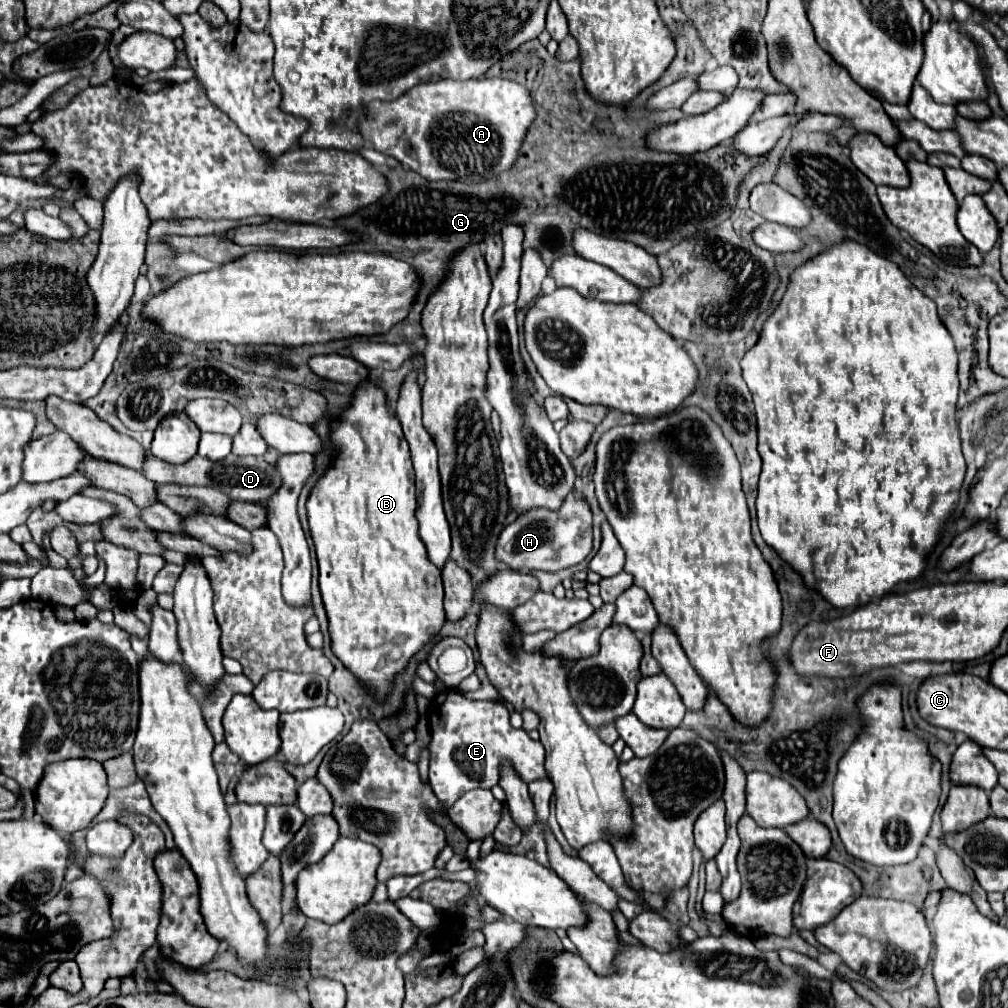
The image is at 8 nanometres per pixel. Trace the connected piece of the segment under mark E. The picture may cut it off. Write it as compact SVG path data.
M443 691L441 695L437 695L437 701L429 703L427 719L429 719L429 731L431 731L429 783L433 787L433 793L437 795L437 799L445 807L451 807L461 795L465 795L471 789L477 789L477 787L491 789L493 785L497 785L497 781L499 781L499 765L501 765L503 759L509 759L513 763L515 771L519 773L519 777L525 783L549 777L547 771L545 771L545 749L543 749L541 741L533 741L523 729L511 727L509 711L499 703L471 701L471 699L465 699L463 695L459 697L457 691Z

